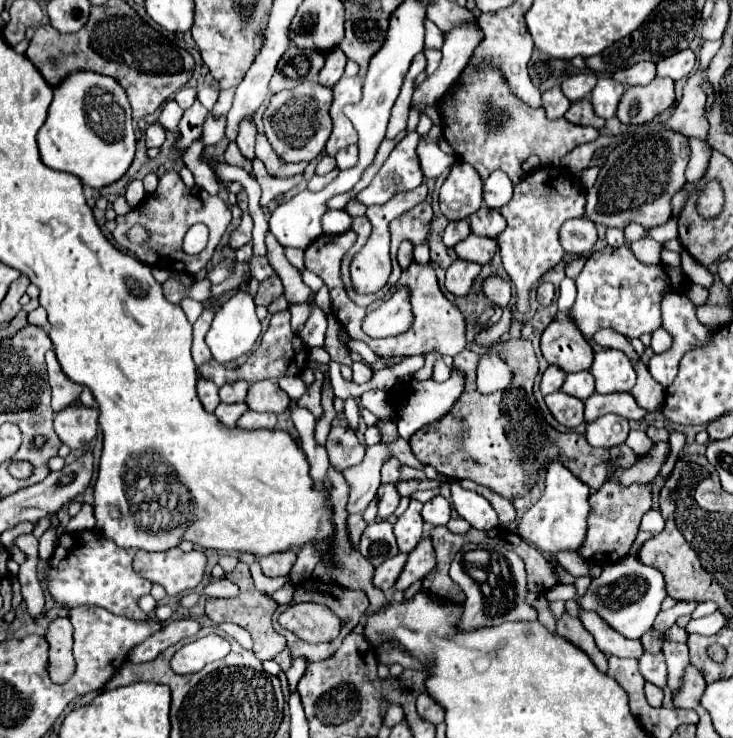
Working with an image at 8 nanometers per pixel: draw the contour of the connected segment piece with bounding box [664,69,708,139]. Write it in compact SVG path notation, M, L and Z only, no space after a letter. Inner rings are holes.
M706 69L694 71L686 85L684 85L684 95L682 101L676 105L672 117L664 123L664 127L686 135L686 137L698 137L704 139L708 133L708 123L702 115L704 105L706 105L706 91L704 91L704 81L706 81Z

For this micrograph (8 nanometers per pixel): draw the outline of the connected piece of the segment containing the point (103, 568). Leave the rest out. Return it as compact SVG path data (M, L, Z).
M86 529L64 533L58 537L58 545L46 567L46 583L52 599L64 607L98 605L114 615L124 615L134 621L148 621L148 613L138 607L138 599L148 595L152 583L142 579L132 569L132 559L136 549L122 549L112 539L104 539L100 531Z

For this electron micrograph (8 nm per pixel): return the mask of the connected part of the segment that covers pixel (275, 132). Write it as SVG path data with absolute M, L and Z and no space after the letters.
M304 81L290 91L280 91L272 95L270 105L264 113L266 137L276 151L276 155L286 163L312 161L322 151L332 131L332 119L328 115L332 103L332 89L320 87L318 83Z

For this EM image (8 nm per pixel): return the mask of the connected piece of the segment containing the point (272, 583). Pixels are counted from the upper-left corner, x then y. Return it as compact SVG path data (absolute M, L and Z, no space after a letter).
M254 561L254 563L250 565L250 573L252 573L252 577L254 577L256 589L258 589L258 591L264 591L264 593L268 593L268 595L272 595L276 589L280 589L284 583L290 581L290 577L266 577L266 575L262 573L258 561Z

